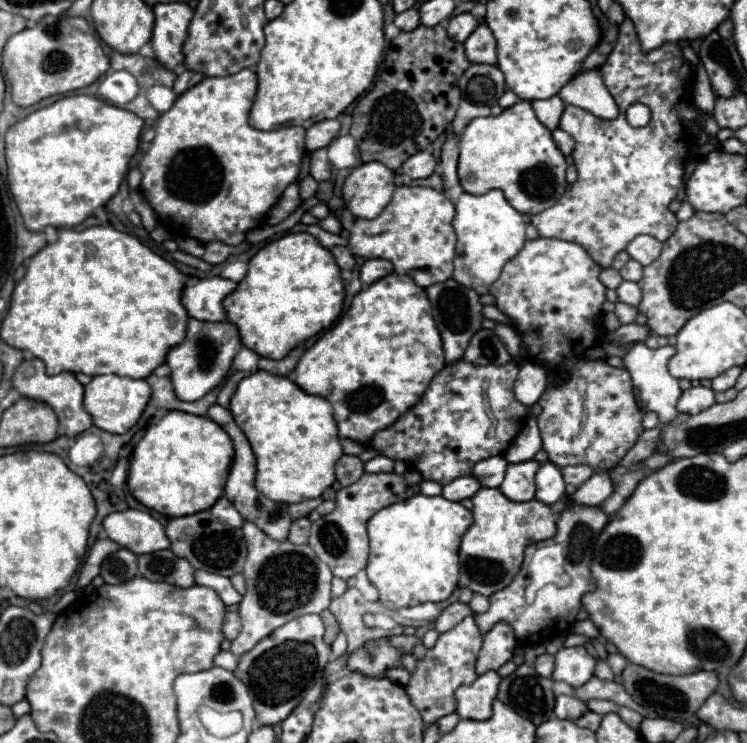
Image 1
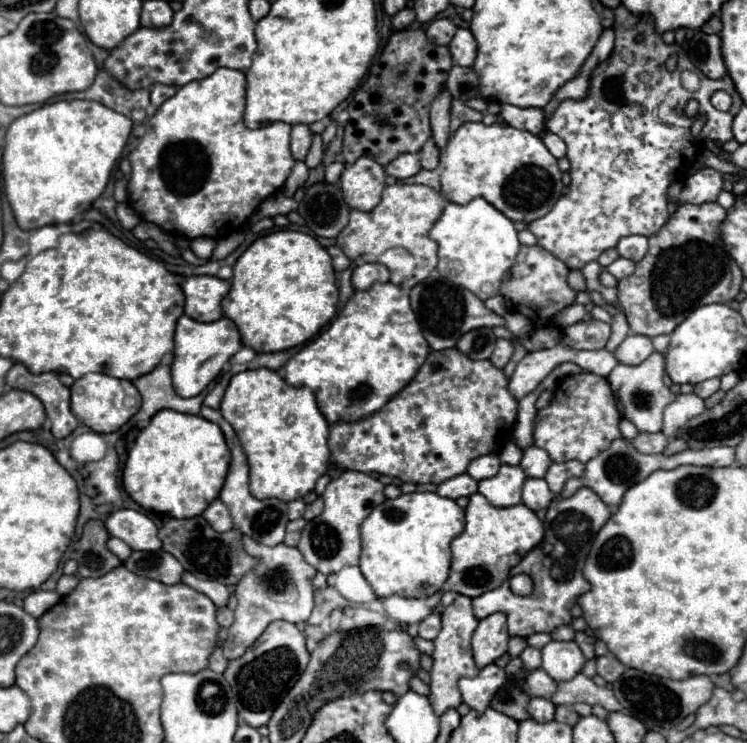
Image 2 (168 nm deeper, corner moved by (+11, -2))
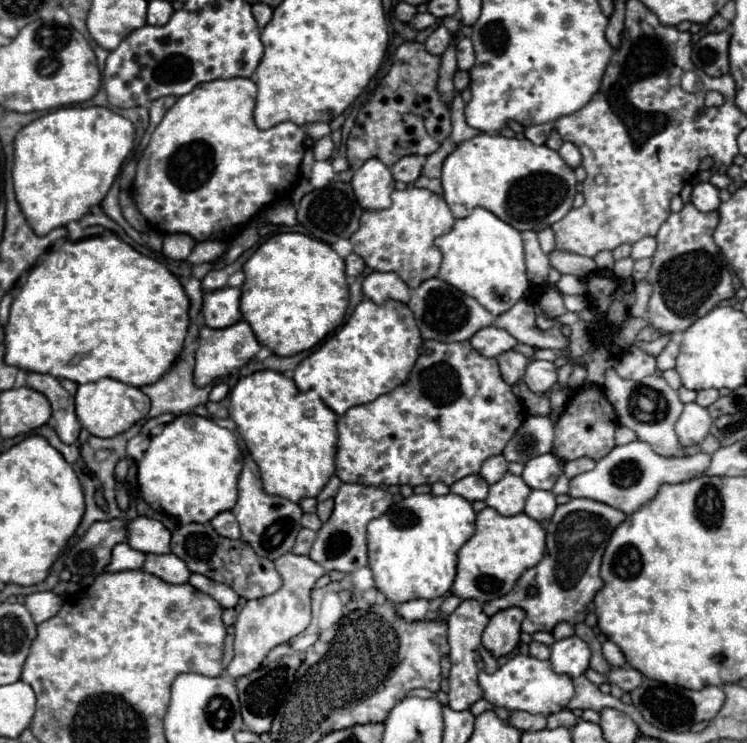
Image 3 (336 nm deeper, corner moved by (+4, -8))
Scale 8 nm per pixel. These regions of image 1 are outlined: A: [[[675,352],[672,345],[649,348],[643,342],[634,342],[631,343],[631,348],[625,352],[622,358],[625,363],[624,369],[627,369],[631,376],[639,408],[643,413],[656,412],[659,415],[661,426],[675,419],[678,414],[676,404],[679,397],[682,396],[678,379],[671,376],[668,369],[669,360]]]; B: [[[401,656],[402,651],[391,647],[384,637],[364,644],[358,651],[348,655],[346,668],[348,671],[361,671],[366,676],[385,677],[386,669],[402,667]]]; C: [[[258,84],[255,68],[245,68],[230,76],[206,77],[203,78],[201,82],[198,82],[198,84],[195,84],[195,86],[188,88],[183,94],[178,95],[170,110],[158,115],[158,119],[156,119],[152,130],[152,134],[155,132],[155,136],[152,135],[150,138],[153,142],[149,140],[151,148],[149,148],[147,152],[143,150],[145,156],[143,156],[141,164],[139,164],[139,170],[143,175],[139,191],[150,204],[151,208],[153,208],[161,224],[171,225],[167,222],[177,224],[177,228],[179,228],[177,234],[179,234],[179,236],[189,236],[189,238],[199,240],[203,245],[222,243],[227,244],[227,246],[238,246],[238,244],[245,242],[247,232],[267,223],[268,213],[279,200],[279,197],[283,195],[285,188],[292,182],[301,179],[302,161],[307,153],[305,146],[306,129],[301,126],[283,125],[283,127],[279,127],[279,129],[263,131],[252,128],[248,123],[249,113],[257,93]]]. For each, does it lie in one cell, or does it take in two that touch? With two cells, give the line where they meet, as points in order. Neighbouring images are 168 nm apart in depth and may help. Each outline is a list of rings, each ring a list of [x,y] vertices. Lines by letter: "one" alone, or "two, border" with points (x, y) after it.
A: one
B: one
C: one

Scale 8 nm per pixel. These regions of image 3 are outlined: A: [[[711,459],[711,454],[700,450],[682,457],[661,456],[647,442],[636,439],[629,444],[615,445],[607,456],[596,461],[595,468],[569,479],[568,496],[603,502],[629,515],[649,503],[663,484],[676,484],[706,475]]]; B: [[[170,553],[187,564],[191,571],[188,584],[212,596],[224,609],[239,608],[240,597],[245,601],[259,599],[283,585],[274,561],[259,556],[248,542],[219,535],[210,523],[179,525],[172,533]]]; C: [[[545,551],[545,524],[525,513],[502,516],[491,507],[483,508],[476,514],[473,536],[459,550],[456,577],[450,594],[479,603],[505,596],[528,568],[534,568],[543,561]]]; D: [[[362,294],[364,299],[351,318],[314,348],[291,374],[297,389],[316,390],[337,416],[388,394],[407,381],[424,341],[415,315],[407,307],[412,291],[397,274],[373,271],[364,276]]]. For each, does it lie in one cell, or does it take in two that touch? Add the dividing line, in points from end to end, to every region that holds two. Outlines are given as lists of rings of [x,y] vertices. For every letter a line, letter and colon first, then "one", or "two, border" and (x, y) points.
A: one
B: two, border (191, 573), (199, 573), (216, 582), (224, 583), (240, 596)
C: one
D: two, border (364, 297), (366, 296), (376, 303), (382, 303), (386, 299), (396, 299), (406, 303)

